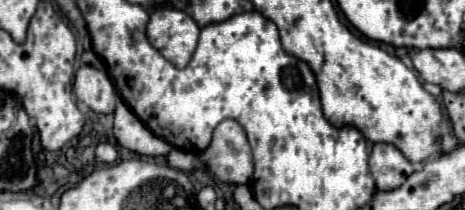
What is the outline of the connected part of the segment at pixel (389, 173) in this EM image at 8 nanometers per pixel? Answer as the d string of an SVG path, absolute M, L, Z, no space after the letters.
M375 144L369 170L377 190L395 190L413 174L413 164L393 144Z

